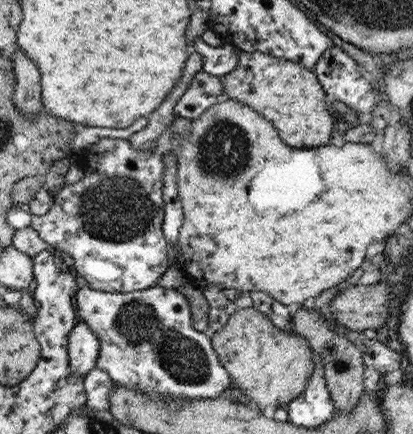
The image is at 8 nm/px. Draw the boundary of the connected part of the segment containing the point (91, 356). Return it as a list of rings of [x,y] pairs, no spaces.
[[[83,320],[68,336],[68,354],[71,355],[72,370],[78,376],[87,376],[96,367],[100,356],[100,338]]]

